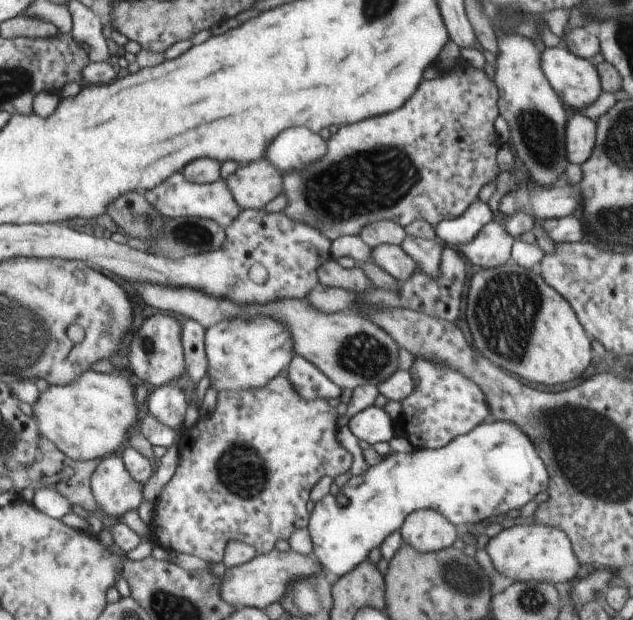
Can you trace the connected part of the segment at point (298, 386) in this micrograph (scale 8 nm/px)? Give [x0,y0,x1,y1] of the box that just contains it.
[284,354,341,401]

